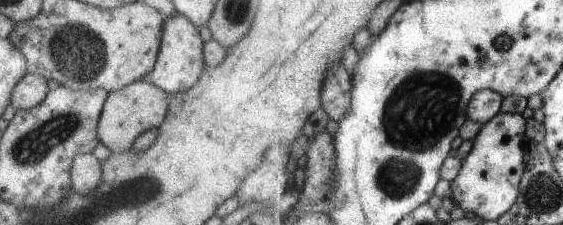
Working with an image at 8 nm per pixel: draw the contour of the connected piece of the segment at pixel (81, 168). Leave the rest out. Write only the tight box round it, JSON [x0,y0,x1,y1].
[70,153,100,195]

